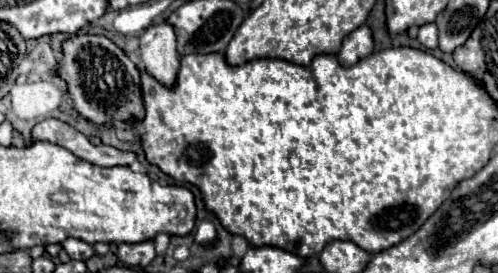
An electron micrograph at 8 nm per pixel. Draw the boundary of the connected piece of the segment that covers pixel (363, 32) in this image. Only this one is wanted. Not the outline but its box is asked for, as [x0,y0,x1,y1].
[338,25,374,67]

